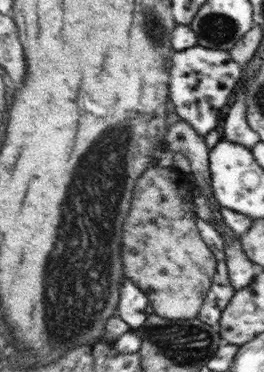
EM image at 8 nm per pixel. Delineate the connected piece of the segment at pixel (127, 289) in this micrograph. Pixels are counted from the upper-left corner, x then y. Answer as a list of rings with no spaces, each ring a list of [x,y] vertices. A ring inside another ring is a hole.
[[[126,278],[120,290],[119,314],[120,318],[130,326],[130,330],[138,330],[148,318],[145,309],[148,299],[130,279]]]

